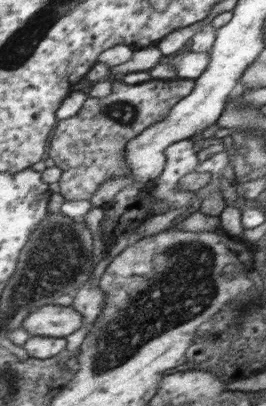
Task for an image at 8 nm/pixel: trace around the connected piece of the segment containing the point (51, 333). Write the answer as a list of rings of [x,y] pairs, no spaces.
[[[45,305],[25,316],[20,325],[25,326],[29,337],[61,338],[79,329],[82,318],[72,305]]]

